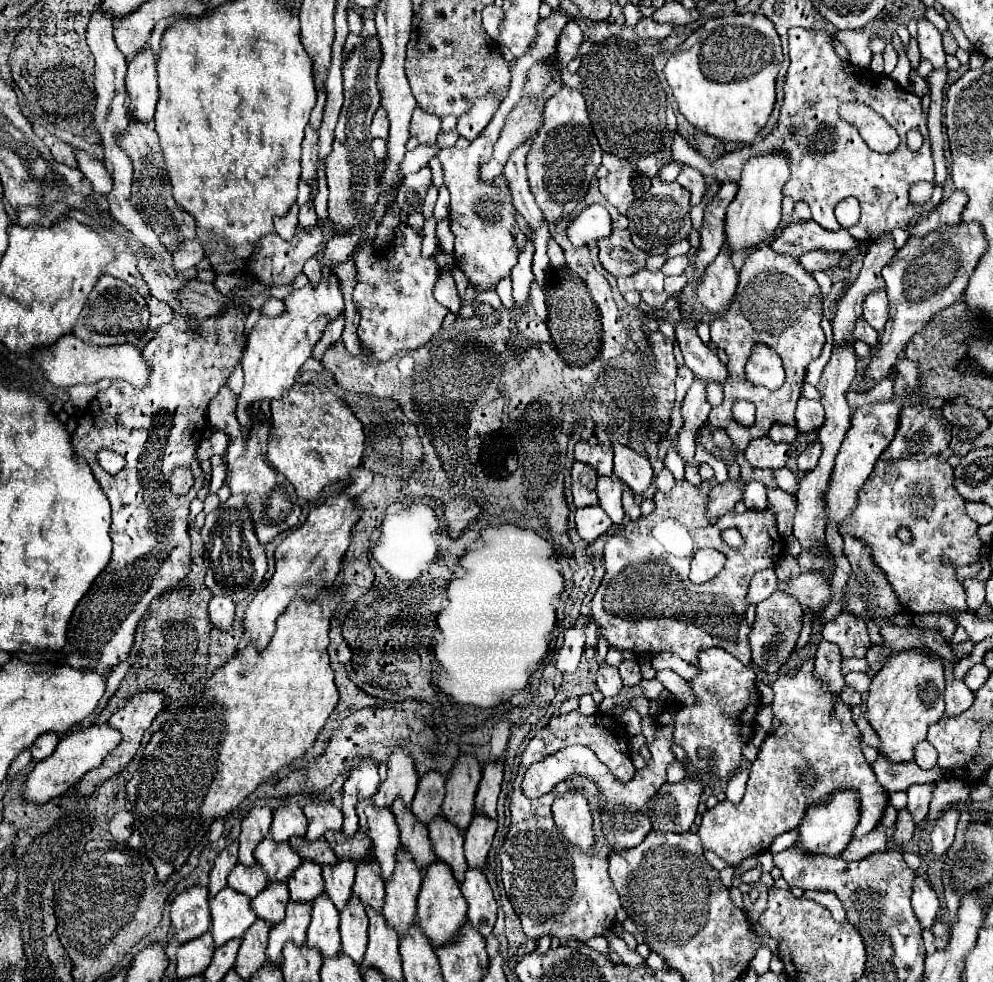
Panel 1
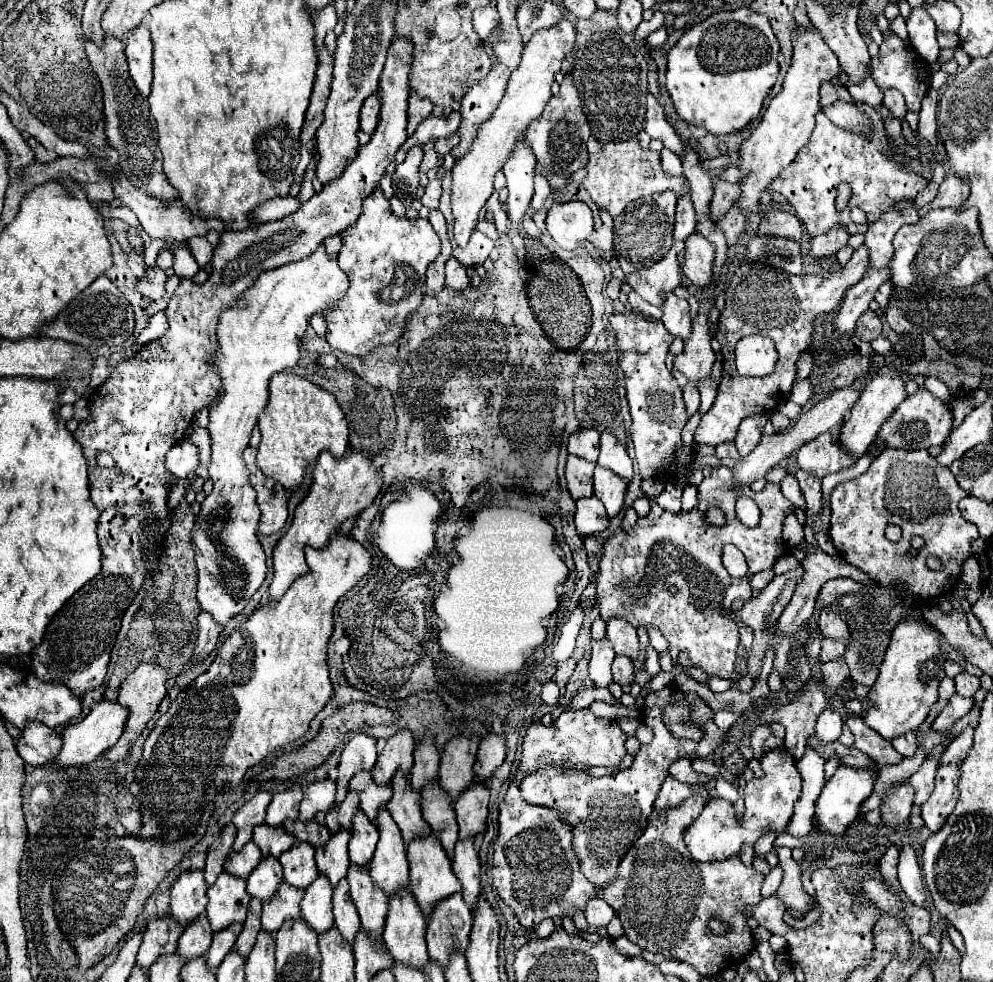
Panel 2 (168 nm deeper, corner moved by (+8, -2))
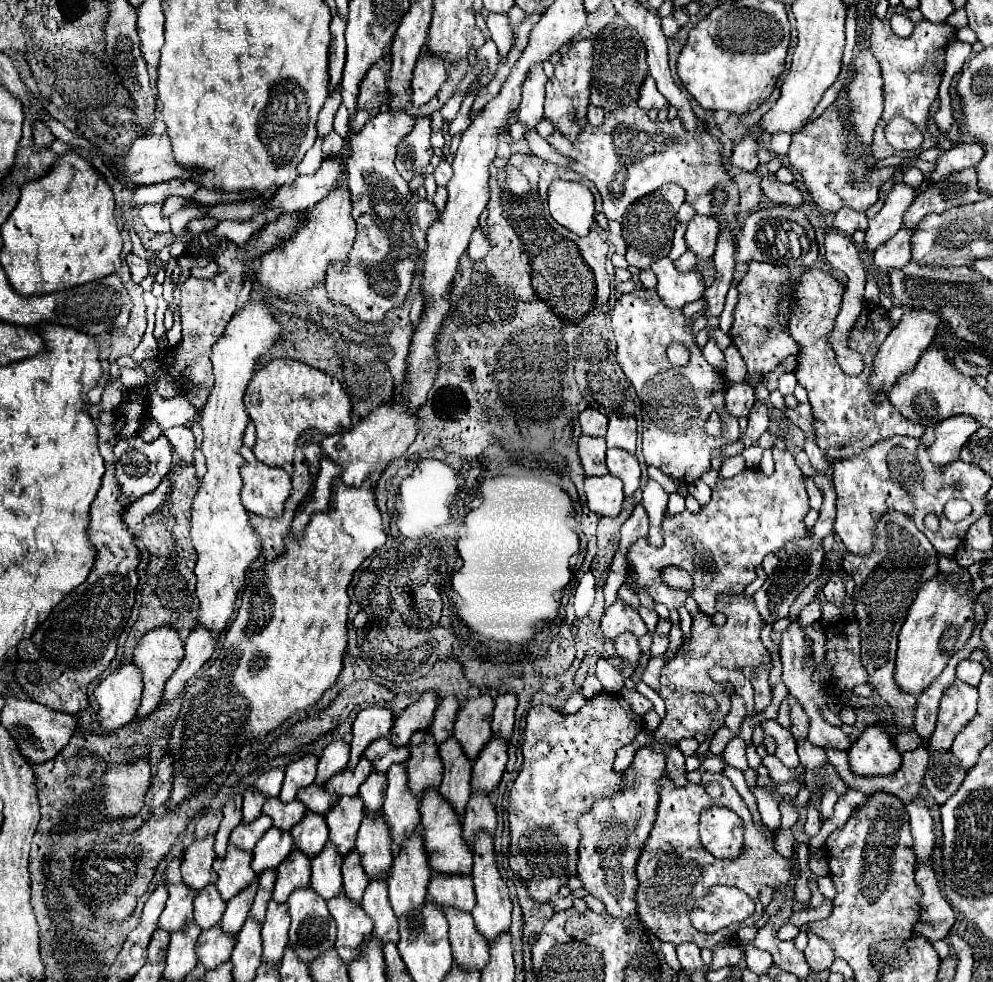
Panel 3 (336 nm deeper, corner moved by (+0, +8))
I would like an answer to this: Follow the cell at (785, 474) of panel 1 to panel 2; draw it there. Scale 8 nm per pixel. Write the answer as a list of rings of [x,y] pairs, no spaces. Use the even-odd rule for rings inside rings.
[[[787,475],[783,481],[781,481],[781,493],[799,509],[805,509],[805,499],[803,499],[803,493],[799,489],[799,483],[795,479],[795,475]]]

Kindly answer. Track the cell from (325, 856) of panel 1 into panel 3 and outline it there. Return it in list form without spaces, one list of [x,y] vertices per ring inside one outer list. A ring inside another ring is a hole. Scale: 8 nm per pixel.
[[[319,783],[301,787],[301,791],[297,793],[297,799],[303,801],[309,811],[319,813],[319,815],[325,815],[325,811],[329,811],[329,807],[335,807],[339,803],[339,797],[333,793],[327,793],[325,785],[319,785]]]

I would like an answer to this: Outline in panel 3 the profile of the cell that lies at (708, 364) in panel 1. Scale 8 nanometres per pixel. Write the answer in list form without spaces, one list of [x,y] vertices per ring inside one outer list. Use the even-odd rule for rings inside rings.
[[[669,257],[651,263],[653,273],[657,275],[657,293],[661,295],[667,307],[683,307],[701,299],[705,283],[699,269],[681,273],[675,269],[675,263]]]

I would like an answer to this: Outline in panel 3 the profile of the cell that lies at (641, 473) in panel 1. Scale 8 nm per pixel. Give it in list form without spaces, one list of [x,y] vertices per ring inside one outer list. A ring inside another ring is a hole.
[[[611,415],[609,417],[609,429],[607,429],[607,447],[619,447],[629,453],[635,453],[635,441],[637,441],[637,431],[635,431],[635,419],[633,417],[619,417]]]

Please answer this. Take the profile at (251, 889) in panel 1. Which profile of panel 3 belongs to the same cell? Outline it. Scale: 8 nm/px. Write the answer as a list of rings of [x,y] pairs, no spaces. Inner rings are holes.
[[[261,815],[259,819],[251,821],[251,823],[241,823],[237,825],[237,829],[231,833],[233,845],[241,847],[241,849],[253,849],[255,843],[261,839],[261,835],[273,825],[273,821],[267,815]]]

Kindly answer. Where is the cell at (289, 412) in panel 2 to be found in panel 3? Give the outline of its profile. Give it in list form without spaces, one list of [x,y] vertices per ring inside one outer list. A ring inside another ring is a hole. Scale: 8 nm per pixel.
[[[273,359],[261,367],[247,385],[245,407],[257,429],[255,457],[265,465],[291,467],[297,437],[307,429],[333,435],[351,427],[351,401],[341,383],[307,363],[295,359]]]

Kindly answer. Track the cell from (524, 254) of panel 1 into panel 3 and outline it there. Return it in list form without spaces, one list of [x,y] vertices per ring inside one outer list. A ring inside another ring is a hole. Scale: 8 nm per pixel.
[[[543,65],[531,67],[523,81],[523,95],[519,105],[519,121],[527,125],[527,129],[535,129],[543,117],[543,99],[545,99],[545,83],[547,75]]]

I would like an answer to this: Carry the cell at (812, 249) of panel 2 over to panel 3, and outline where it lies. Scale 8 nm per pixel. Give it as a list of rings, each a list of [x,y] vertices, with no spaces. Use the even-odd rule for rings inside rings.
[[[841,209],[841,211],[837,211],[833,225],[839,231],[843,231],[845,235],[853,235],[855,231],[865,231],[867,229],[867,215],[865,215],[865,211]]]

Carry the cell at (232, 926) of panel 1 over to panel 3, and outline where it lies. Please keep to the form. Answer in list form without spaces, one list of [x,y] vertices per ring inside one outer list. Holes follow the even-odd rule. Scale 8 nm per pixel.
[[[229,843],[225,857],[217,857],[213,861],[213,869],[219,877],[217,889],[225,901],[255,881],[255,871],[251,869],[251,851],[235,847],[233,843]]]

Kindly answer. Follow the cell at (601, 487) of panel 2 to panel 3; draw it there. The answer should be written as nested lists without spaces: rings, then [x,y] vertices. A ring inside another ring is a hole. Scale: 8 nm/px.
[[[607,449],[607,467],[609,473],[617,475],[625,485],[625,495],[633,495],[639,487],[641,467],[637,463],[637,457],[627,453],[625,449]]]

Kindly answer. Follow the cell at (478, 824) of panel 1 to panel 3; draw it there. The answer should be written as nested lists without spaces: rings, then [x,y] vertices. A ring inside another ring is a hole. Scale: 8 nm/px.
[[[491,737],[489,743],[481,749],[477,761],[473,763],[473,779],[471,779],[473,791],[483,789],[489,793],[501,781],[507,763],[507,745],[509,741],[505,741],[503,737]]]

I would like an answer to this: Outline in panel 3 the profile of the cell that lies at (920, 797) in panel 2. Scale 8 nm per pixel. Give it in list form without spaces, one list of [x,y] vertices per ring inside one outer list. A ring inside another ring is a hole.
[[[959,679],[943,693],[937,727],[931,735],[931,751],[947,751],[951,747],[955,735],[975,715],[977,697],[977,689]]]

